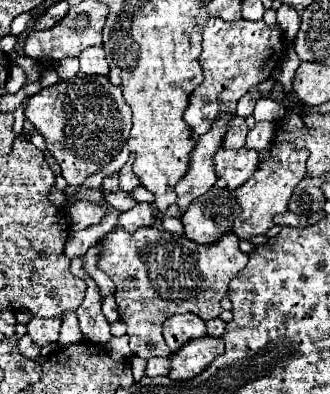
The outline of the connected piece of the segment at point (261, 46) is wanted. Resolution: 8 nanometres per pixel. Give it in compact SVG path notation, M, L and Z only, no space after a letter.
M209 18L203 26L201 52L201 68L205 80L191 92L189 106L183 114L183 120L191 128L191 132L195 136L205 134L219 116L223 116L227 110L235 110L239 98L245 96L249 88L269 80L281 60L283 48L285 44L279 24L271 28L263 20L223 22L221 18Z

